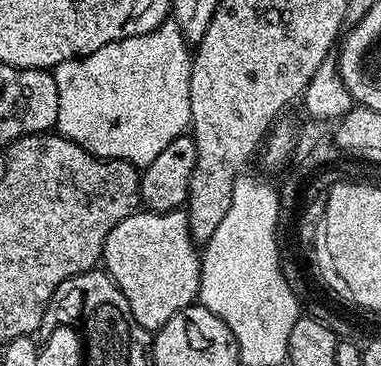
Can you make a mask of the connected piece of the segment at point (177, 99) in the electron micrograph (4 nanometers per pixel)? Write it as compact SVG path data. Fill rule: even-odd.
M163 21L157 29L146 35L134 35L106 47L98 47L85 57L75 57L56 66L54 76L58 87L58 119L56 129L61 137L68 137L87 153L109 161L129 161L143 167L154 163L174 139L189 132L190 71L194 57L178 23Z

